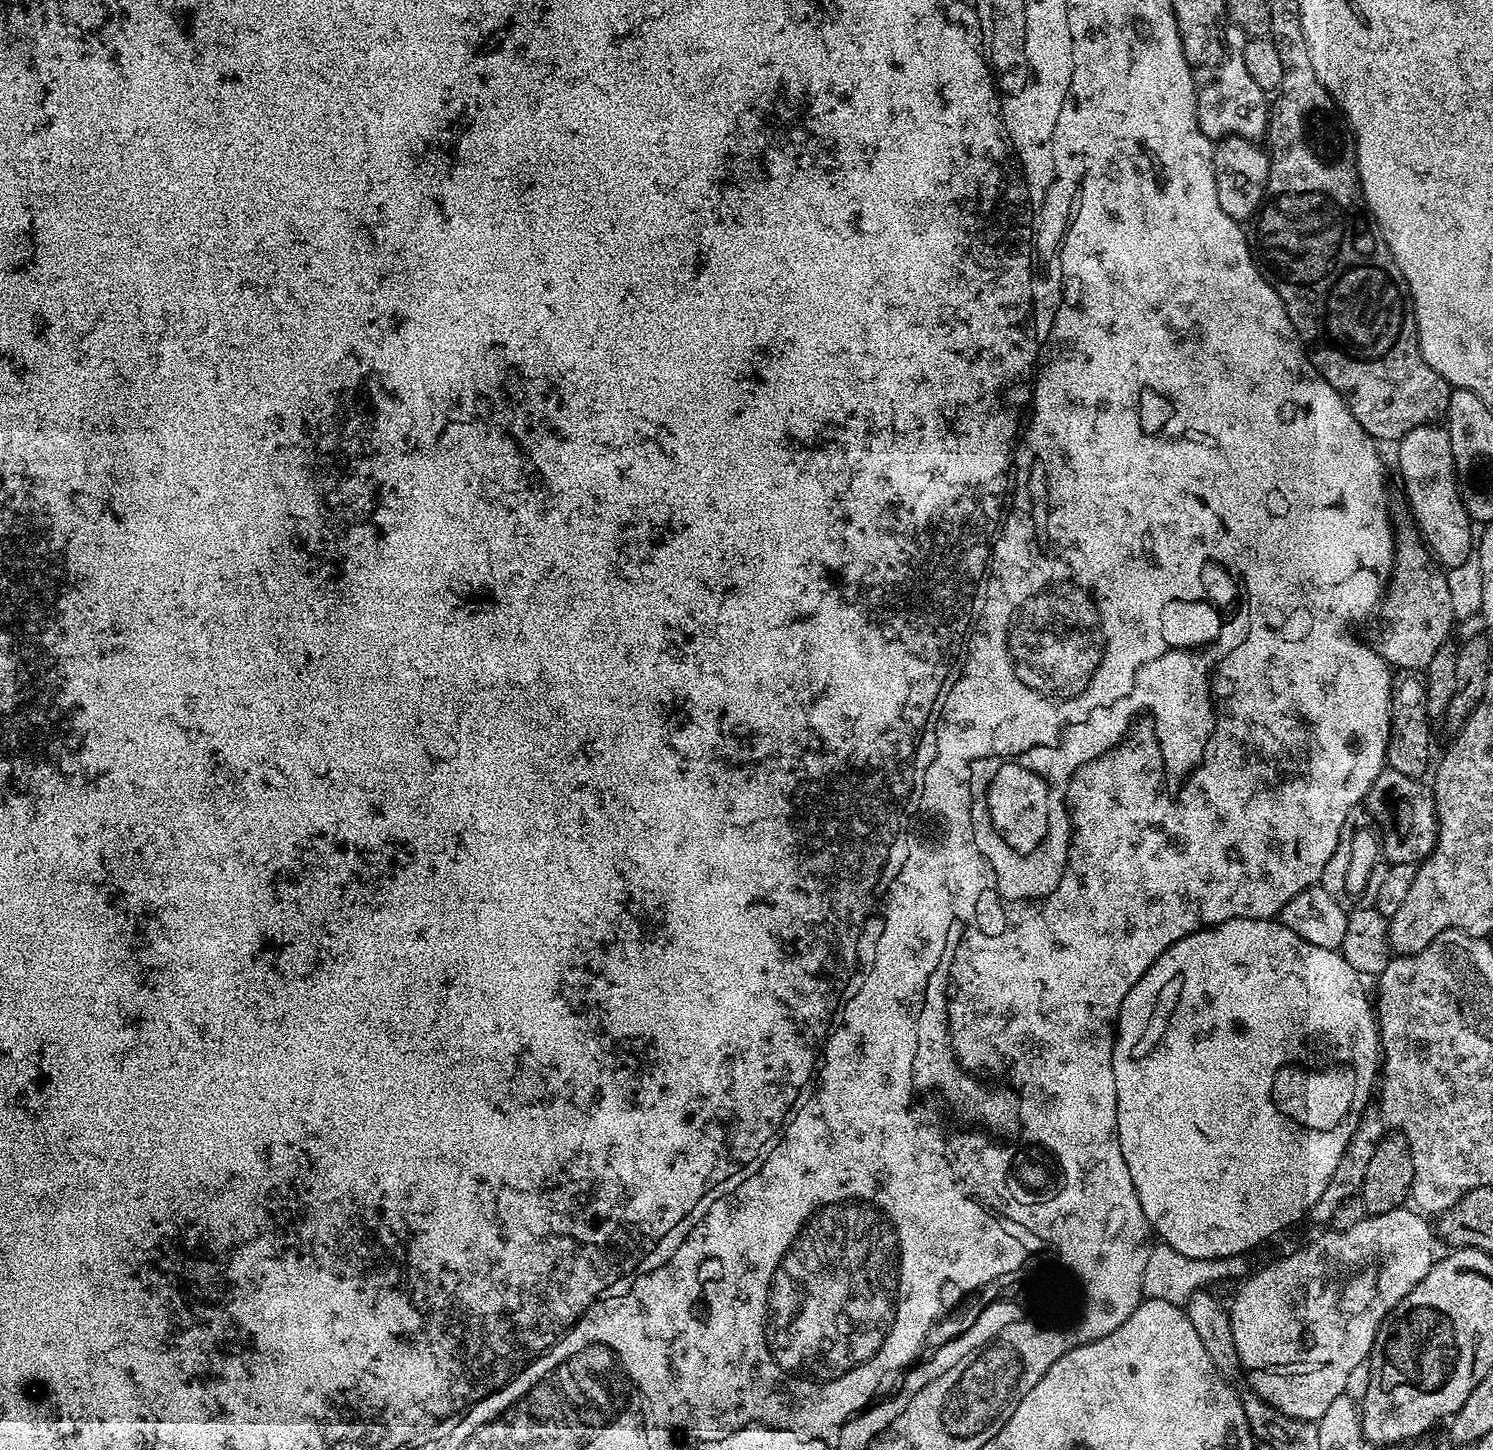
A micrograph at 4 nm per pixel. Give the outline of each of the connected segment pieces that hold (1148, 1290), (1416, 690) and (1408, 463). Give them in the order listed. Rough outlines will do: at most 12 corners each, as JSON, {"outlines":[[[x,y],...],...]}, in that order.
{"outlines":[[[1153,1243],[1142,1270],[1149,1300],[1184,1306],[1195,1292],[1239,1281],[1247,1255],[1186,1258]],[[1392,674],[1387,767],[1429,775],[1426,675]],[[1447,427],[1398,441],[1410,516],[1445,569],[1474,555]]]}

